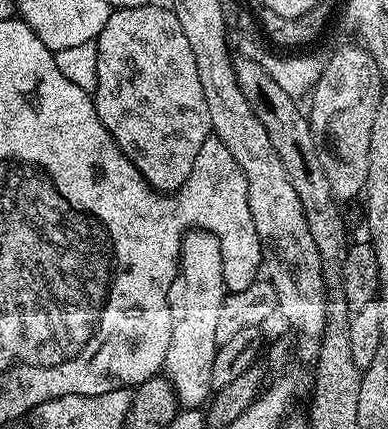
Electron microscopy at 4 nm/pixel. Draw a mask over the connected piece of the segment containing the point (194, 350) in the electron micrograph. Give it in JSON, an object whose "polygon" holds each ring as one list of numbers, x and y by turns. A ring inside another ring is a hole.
{"polygon":[[193,227,182,233,182,242,178,248,177,284,182,284,182,310,177,310,170,326,170,342,166,352,164,376,174,388,179,406,183,409,202,409,211,396,212,363,216,357,219,345,216,343,216,326,220,319,220,307,224,303,228,292,227,279,222,273,222,252,218,237,209,233,207,229]]}

